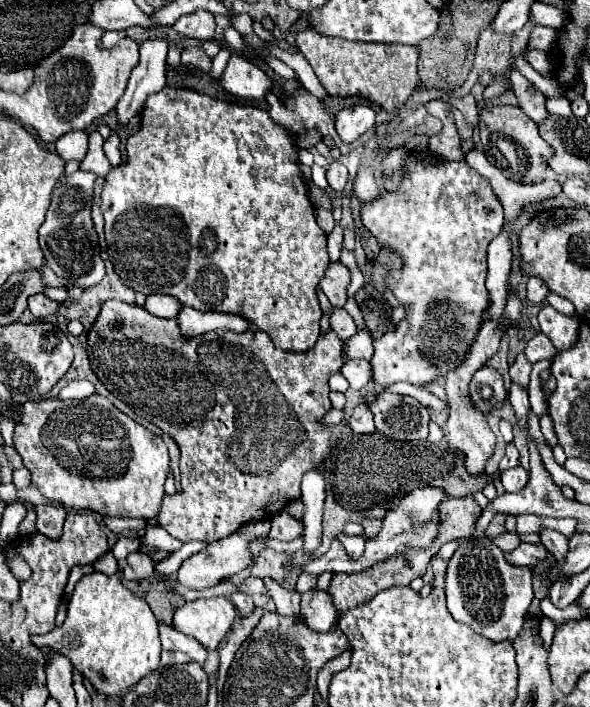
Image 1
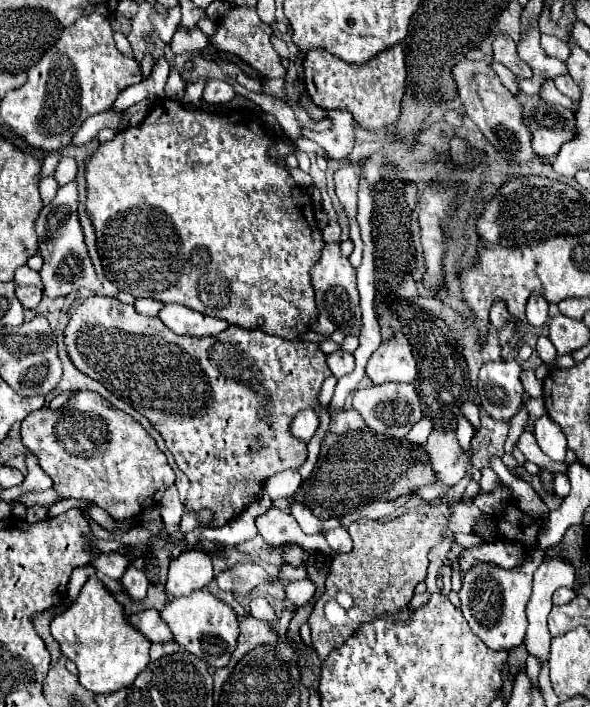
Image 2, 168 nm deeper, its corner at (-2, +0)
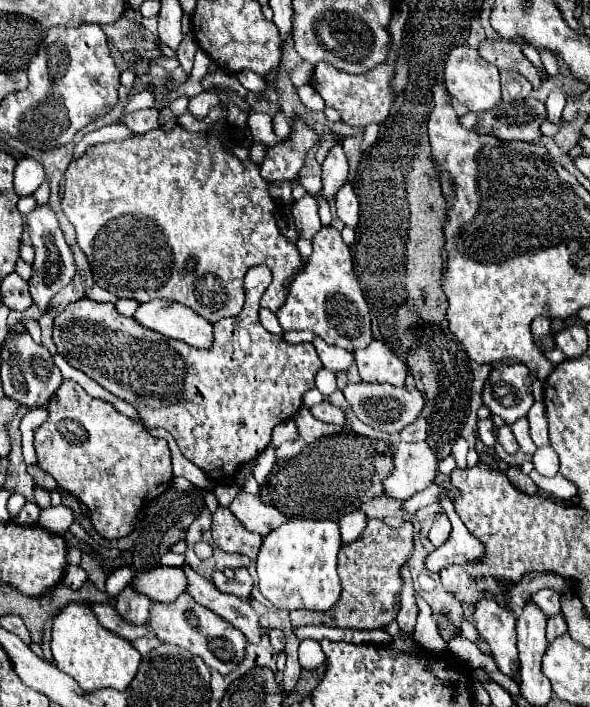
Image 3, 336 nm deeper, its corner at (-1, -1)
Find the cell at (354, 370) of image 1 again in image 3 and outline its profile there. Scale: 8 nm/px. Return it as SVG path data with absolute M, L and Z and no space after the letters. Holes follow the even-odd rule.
M315 337L313 345L315 345L319 359L323 361L323 367L327 367L331 371L345 371L351 367L353 353L347 353L345 349L335 349L335 347L327 345L321 337Z

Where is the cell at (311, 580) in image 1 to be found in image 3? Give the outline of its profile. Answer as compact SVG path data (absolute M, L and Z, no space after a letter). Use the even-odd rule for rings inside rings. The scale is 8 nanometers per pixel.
M287 519L281 527L273 529L261 539L261 551L257 555L257 575L263 597L271 601L277 609L285 611L329 611L341 595L337 572L339 547L339 523L329 519Z

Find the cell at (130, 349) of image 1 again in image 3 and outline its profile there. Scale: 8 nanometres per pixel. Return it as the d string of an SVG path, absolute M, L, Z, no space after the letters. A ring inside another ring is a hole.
M263 265L251 267L245 275L245 305L243 311L231 319L221 319L215 323L215 341L211 349L195 349L183 341L171 341L135 325L133 317L123 317L117 313L113 303L97 303L91 299L79 299L69 303L53 323L53 343L65 361L95 379L103 389L115 397L131 403L143 423L149 429L167 429L181 453L203 469L211 479L231 483L237 469L255 459L269 443L271 431L277 423L295 417L301 407L301 397L305 391L313 389L313 377L323 367L313 343L291 345L285 343L281 335L273 335L261 327L257 319L257 309L261 307L261 295L271 283L271 271Z

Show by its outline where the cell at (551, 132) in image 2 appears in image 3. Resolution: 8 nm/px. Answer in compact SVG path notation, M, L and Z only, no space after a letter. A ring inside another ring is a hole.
M523 99L523 101L513 101L513 103L499 101L493 109L481 111L481 113L469 111L467 115L461 117L461 123L467 129L475 129L477 133L491 133L503 141L539 141L539 137L541 137L539 125L545 117L547 117L547 109L541 101Z

